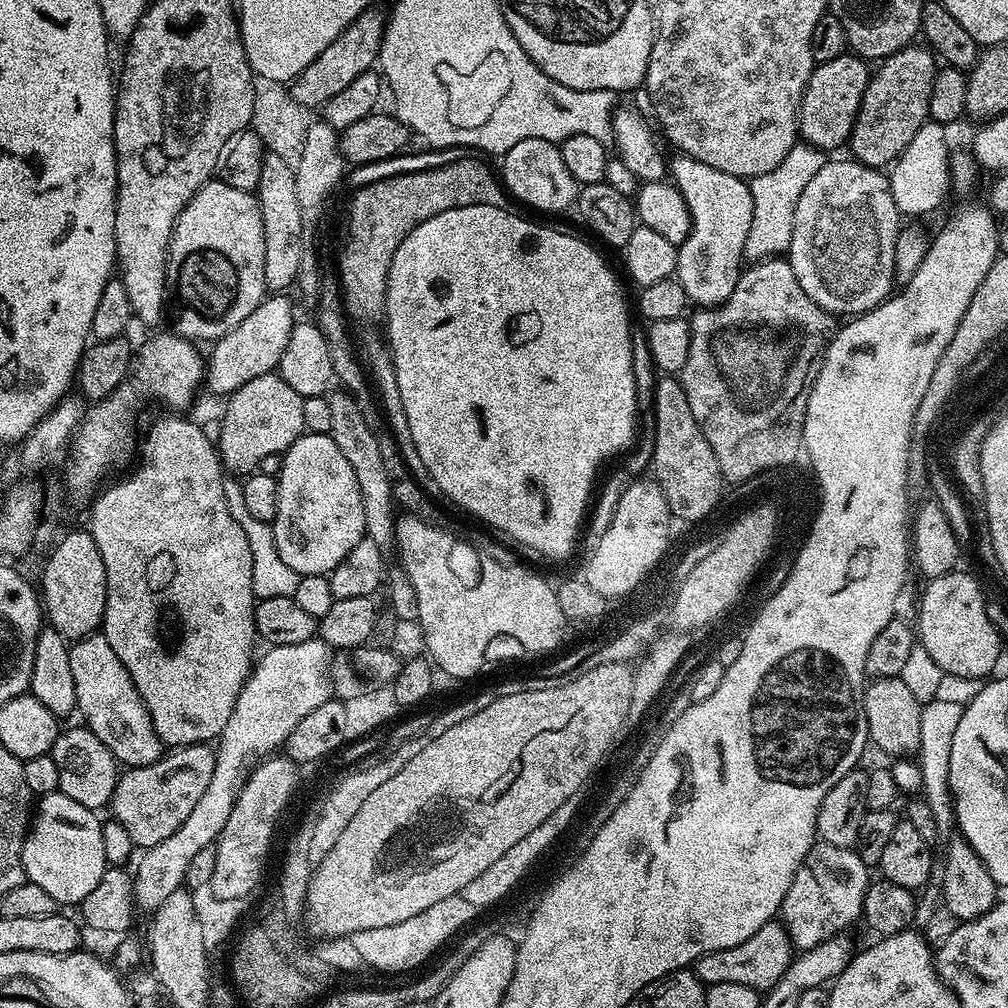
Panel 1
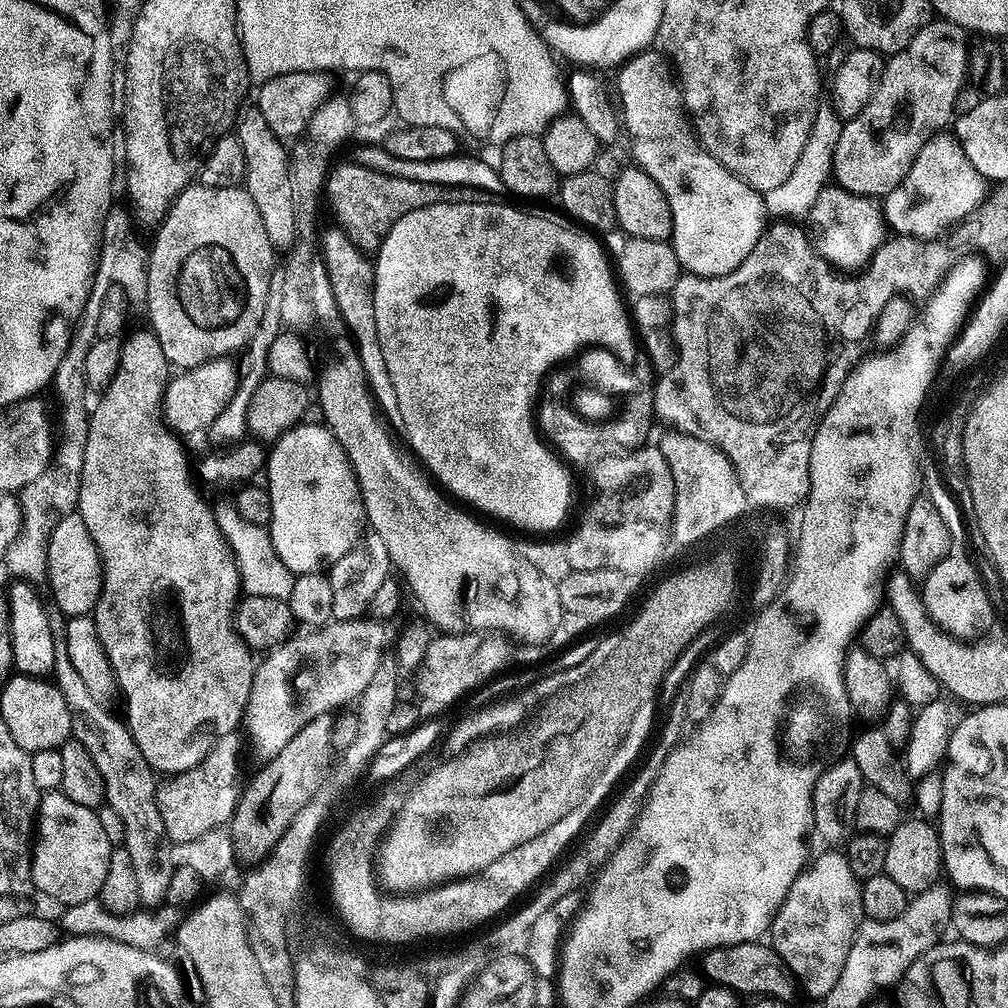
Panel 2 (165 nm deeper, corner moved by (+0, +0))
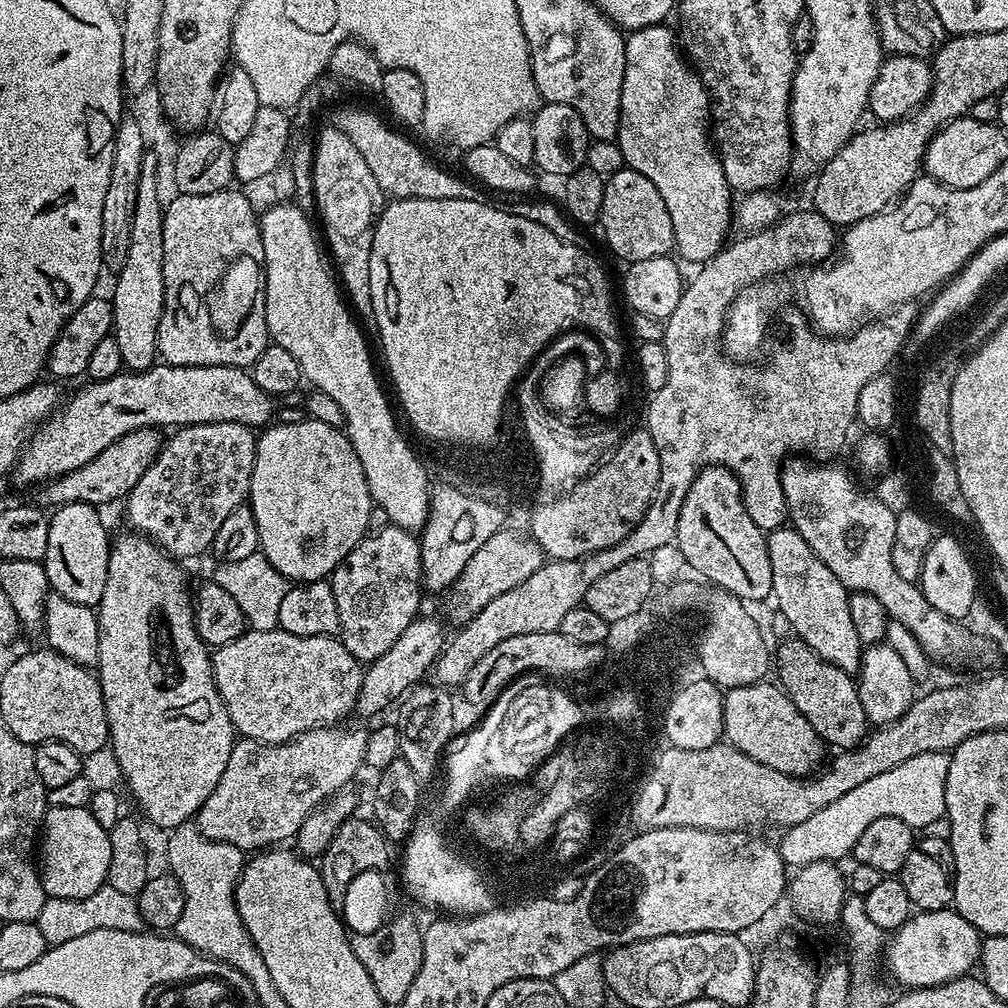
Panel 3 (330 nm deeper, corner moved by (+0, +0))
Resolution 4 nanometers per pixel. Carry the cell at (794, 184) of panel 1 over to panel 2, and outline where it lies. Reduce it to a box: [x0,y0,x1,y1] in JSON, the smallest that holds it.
[764,100,843,220]

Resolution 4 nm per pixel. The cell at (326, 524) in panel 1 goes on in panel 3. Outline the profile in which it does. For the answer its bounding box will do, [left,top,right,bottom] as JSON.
[250,419,374,582]

